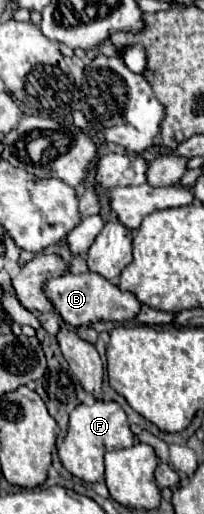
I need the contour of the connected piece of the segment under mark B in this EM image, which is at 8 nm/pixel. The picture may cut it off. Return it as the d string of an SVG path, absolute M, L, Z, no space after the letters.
M67 272L55 280L49 280L47 296L53 302L55 310L71 326L81 326L81 324L99 322L99 320L115 320L115 322L133 320L141 310L141 302L137 300L135 294L121 292L115 284L111 284L107 278L103 278L95 272L87 272L87 274Z

